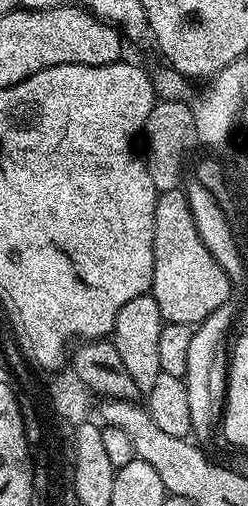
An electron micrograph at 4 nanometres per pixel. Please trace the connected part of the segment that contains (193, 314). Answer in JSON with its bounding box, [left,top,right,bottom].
[149,188,232,327]

